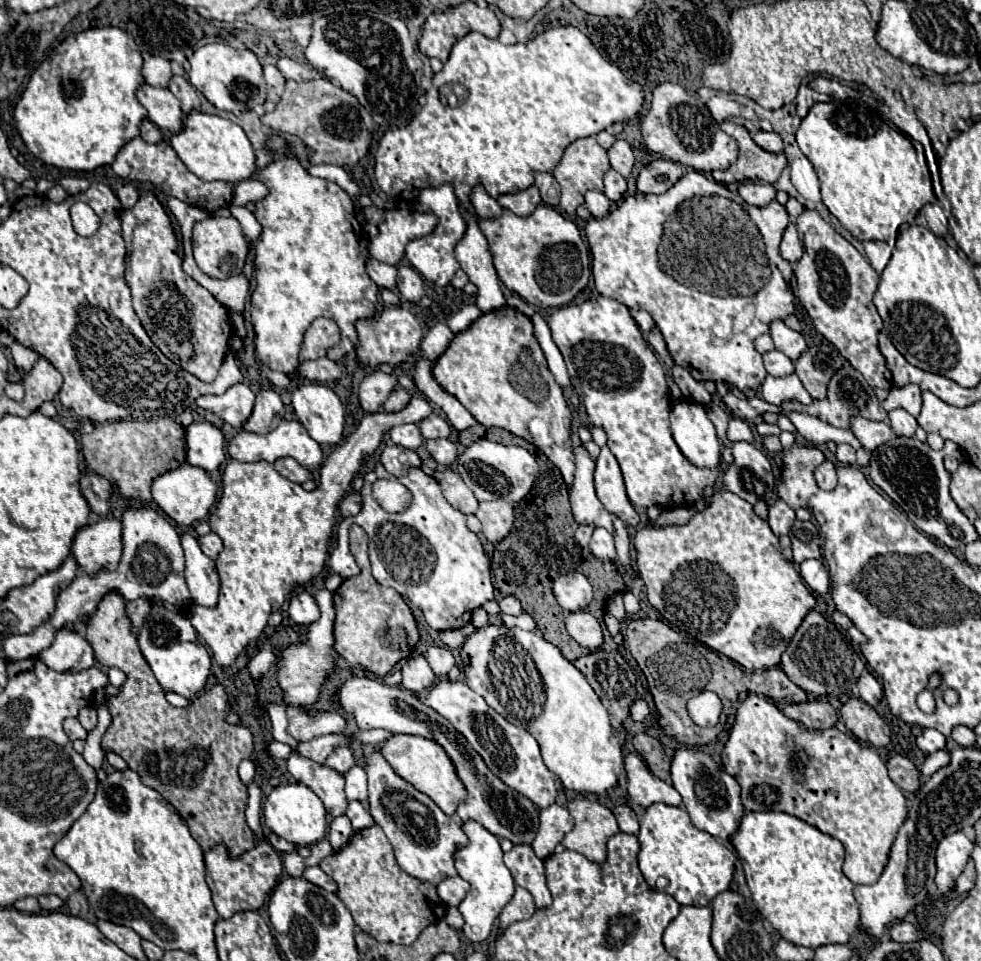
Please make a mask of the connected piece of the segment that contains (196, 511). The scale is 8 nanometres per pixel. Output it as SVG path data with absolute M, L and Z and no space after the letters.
M182 463L174 471L166 471L152 483L152 499L156 501L156 505L182 527L190 527L194 521L206 519L212 505L216 503L216 495L218 495L218 483L210 477L210 473L188 463Z

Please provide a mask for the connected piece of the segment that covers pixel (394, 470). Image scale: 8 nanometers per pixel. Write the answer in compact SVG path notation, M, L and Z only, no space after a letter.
M398 445L384 447L382 453L380 453L380 463L394 477L402 477L402 475L406 475L408 469L422 465L422 461L416 455L416 451L410 451L410 449L398 447Z

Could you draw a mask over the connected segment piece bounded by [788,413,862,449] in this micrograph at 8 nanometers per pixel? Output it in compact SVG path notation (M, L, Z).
M790 413L788 415L790 421L796 425L798 433L812 445L820 447L828 441L834 441L834 443L848 443L850 447L854 449L860 449L860 441L854 437L854 433L850 429L836 429L836 427L830 427L828 423L816 419L816 417L810 417L810 415L804 415L804 413Z

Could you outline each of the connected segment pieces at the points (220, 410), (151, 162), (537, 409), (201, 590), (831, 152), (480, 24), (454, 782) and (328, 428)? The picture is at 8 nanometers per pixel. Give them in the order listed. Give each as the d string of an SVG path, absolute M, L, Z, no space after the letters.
M238 383L238 385L230 387L224 395L202 395L202 397L198 397L196 405L212 411L214 415L218 415L226 423L230 423L236 431L240 431L242 425L252 415L254 391L248 385Z
M134 137L118 153L116 161L112 163L112 171L116 175L124 177L124 179L130 179L130 181L154 183L156 187L164 189L166 195L176 197L176 199L180 199L180 201L184 201L188 205L194 205L198 209L204 209L208 213L214 213L220 207L228 207L232 203L232 195L234 195L234 187L230 183L202 181L194 173L190 173L188 167L182 163L182 159L178 159L172 145L166 143L166 141L156 143L156 145L148 145L142 137Z
M512 307L484 313L464 333L458 333L452 339L434 365L434 377L480 425L502 427L536 445L560 469L564 481L572 485L572 413L560 385L554 381L546 365L546 357L534 337L532 321L524 313Z
M190 533L180 535L182 549L184 549L184 559L186 559L186 583L192 593L194 603L202 607L216 607L218 605L218 573L214 561L202 553L198 547L198 541Z
M814 103L796 131L796 143L820 179L822 203L860 241L886 241L894 245L898 229L914 223L916 213L926 203L936 201L930 171L918 163L912 141L878 115L858 115L844 103Z
M466 1L466 3L460 3L458 7L452 7L450 11L446 11L446 13L442 13L442 15L428 15L426 17L426 23L424 23L424 27L422 27L422 35L420 35L420 39L418 39L418 49L420 49L420 53L424 53L426 57L436 57L436 59L440 59L442 63L448 59L448 55L450 55L450 49L452 49L452 45L460 39L460 37L464 37L466 33L470 33L470 31L478 31L478 33L482 33L482 35L486 35L488 39L496 39L498 37L498 33L500 33L500 21L496 19L496 15L494 15L494 11L492 9L482 9L482 7L478 7L476 3L472 1Z
M392 735L378 749L384 755L384 759L394 767L396 775L402 775L402 779L406 779L416 791L428 795L446 815L456 813L458 803L466 797L466 789L458 779L452 761L446 757L444 749L438 743L416 735Z
M302 383L292 395L298 421L320 445L336 445L344 431L344 405L340 397L322 383Z

